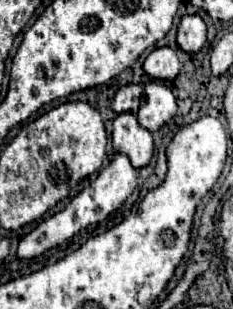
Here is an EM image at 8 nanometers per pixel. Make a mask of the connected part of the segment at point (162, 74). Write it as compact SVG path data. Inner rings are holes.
M162 46L150 52L150 56L144 60L144 72L150 78L158 78L158 80L174 80L180 72L182 64L176 56L176 50L172 50L170 46Z

